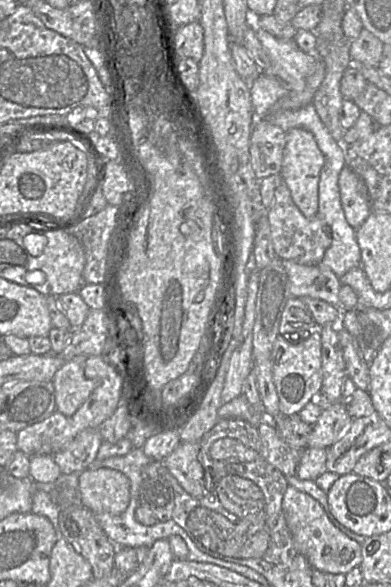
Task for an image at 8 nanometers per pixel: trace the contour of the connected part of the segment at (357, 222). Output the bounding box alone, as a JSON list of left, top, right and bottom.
[338,166,372,229]

